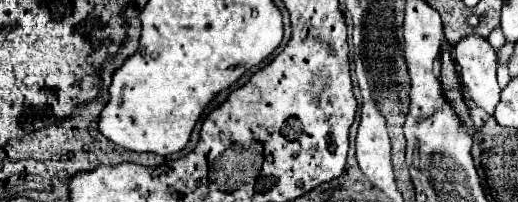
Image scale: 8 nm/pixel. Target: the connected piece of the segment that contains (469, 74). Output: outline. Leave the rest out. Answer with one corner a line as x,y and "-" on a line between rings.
468,35
454,47
460,79
468,87
472,101
494,113
500,99
500,85
496,81
496,53
482,37

